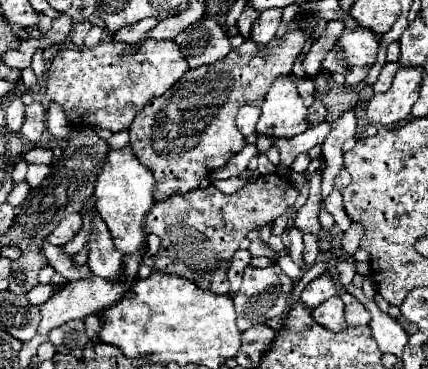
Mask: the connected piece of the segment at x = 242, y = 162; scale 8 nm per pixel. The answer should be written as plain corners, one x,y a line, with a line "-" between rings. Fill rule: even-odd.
247,144
241,152
237,152
223,168
213,170
209,176
211,178
231,178
231,176
241,176
247,170
249,160
257,154
257,146
255,144

